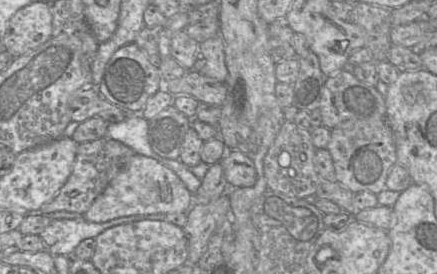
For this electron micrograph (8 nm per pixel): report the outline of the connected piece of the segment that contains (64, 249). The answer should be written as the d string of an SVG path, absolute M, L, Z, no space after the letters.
M162 213L130 215L115 218L103 223L87 221L83 216L76 219L58 219L52 220L51 225L62 231L62 239L54 245L47 247L47 250L53 255L72 256L78 244L88 238L95 238L103 231L121 224L142 221L167 221L167 216Z

